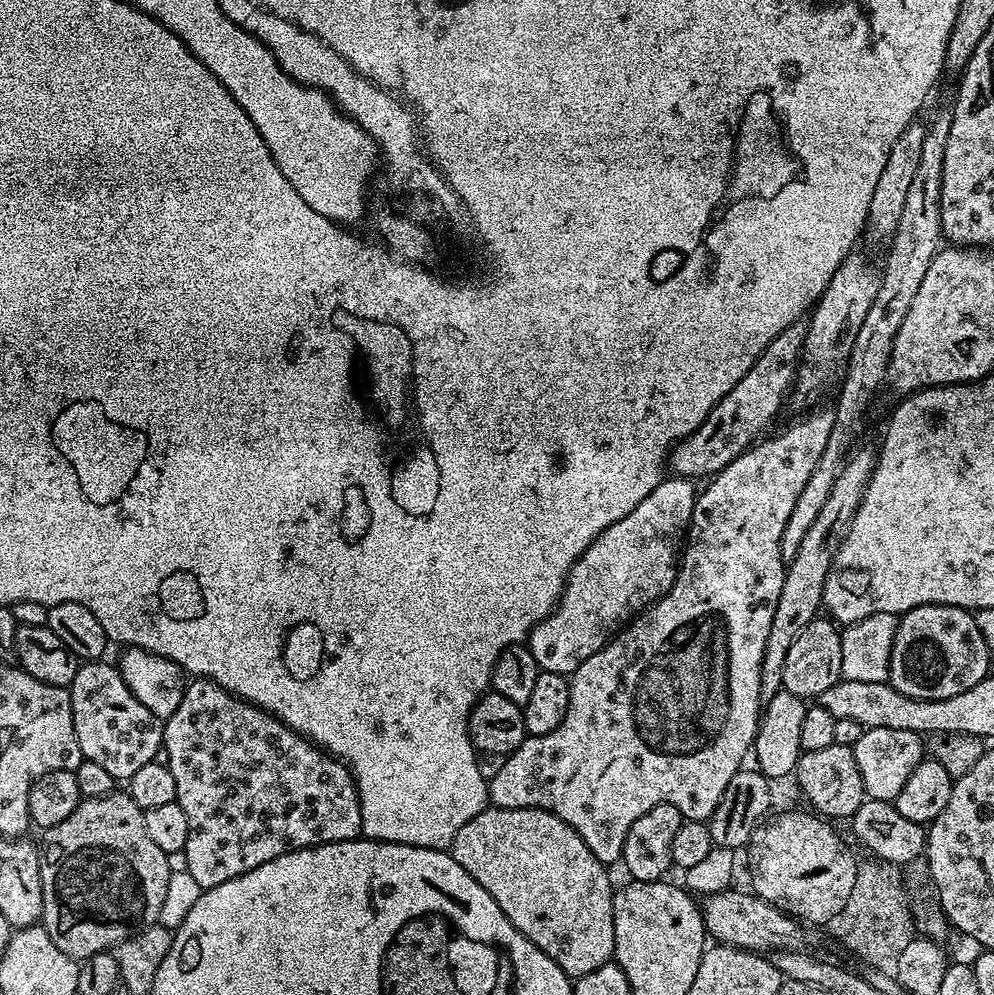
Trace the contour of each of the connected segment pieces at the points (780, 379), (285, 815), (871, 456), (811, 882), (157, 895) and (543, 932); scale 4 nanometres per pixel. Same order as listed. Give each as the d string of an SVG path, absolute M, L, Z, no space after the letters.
M803 323L786 326L778 338L765 346L754 366L742 374L734 390L730 390L730 394L726 394L726 398L722 398L722 402L706 414L706 422L702 422L702 426L698 426L698 430L687 438L672 445L666 457L667 467L677 476L711 478L757 443L764 434L764 427L775 418L784 400L786 404L786 397L796 383L796 370L800 367L805 338L806 327Z
M196 678L185 687L182 694L182 702L178 702L178 710L170 714L168 720L163 721L164 742L163 755L170 774L174 774L174 786L176 787L176 803L182 806L186 818L190 822L190 838L186 838L184 853L186 854L186 866L190 878L198 882L200 889L222 886L222 882L230 882L230 878L238 878L238 874L246 874L262 862L270 862L287 852L293 852L299 848L312 848L316 844L333 844L343 840L354 840L361 835L362 814L360 813L360 795L356 792L356 779L352 777L352 769L343 760L329 756L323 748L316 747L305 736L298 735L293 728L287 728L280 719L256 704L250 704L247 700L241 700L227 692L220 684L213 680Z
M875 447L854 448L847 453L846 459L840 465L834 486L830 486L830 498L826 498L814 526L810 526L806 538L802 538L798 554L789 561L785 569L782 591L778 596L778 605L775 607L773 621L766 638L766 648L763 650L762 671L759 675L759 688L763 699L767 700L783 689L782 670L785 668L790 646L801 630L817 617L819 613L817 610L823 605L825 578L828 577L834 554L845 533L848 532L850 522L872 477L872 471L876 468L878 452Z
M808 812L773 815L752 831L752 839L746 845L748 868L752 871L750 888L789 916L824 926L846 905L858 861L827 819Z
M113 790L105 796L89 796L81 799L80 805L63 822L58 822L58 826L47 829L43 833L44 841L39 841L38 851L40 853L40 877L42 878L42 902L44 903L44 915L42 917L42 927L48 931L54 946L62 950L62 954L69 956L71 960L77 962L90 958L99 952L106 952L115 949L116 945L128 940L130 937L141 932L143 928L151 928L157 923L162 910L162 901L166 898L166 882L170 882L170 866L168 865L168 853L158 850L158 845L150 839L150 834L146 834L146 822L144 821L144 809L134 802L134 798L124 790Z
M489 806L479 812L454 838L450 854L502 906L502 914L514 922L514 926L542 954L550 954L558 966L575 978L598 970L598 966L609 963L615 957L614 950L614 883L608 877L609 869L582 842L582 838L562 818L541 808L497 808Z

